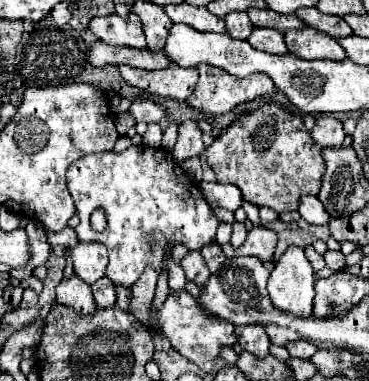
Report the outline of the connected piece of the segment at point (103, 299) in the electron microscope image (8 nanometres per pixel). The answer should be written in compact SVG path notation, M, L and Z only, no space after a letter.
M101 277L97 283L91 285L91 289L93 289L93 297L95 297L95 303L99 309L107 309L107 307L115 305L117 293L115 293L115 285L109 277Z

